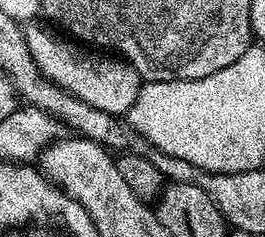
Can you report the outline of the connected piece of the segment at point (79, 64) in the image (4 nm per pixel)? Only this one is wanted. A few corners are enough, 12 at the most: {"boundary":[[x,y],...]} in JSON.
{"boundary":[[32,22],[24,37],[48,81],[106,114],[134,106],[142,77]]}

